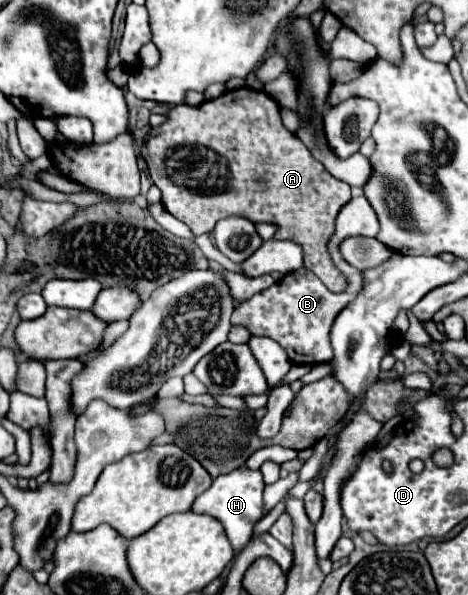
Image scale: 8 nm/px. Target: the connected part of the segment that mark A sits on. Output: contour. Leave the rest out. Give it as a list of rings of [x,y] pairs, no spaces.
[[[244,86],[238,90],[226,90],[222,96],[202,102],[198,108],[174,106],[162,126],[150,128],[146,148],[150,178],[162,192],[164,208],[174,218],[188,224],[194,236],[212,232],[214,224],[226,216],[242,216],[252,222],[276,224],[278,230],[274,238],[302,244],[304,266],[312,270],[332,292],[346,290],[346,276],[334,266],[334,262],[330,262],[328,242],[334,234],[338,212],[350,200],[350,186],[330,176],[326,168],[312,158],[310,150],[298,140],[298,136],[284,128],[280,106],[266,92],[256,92],[254,88]]]

